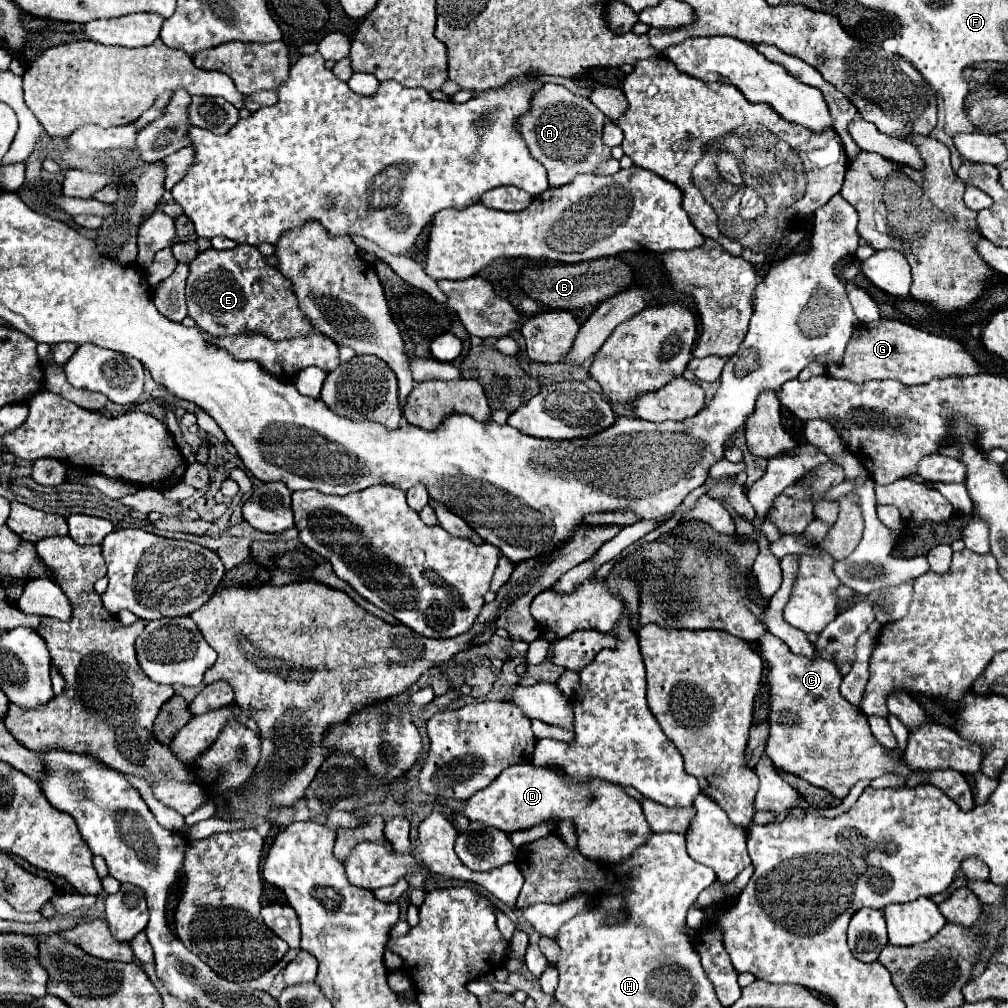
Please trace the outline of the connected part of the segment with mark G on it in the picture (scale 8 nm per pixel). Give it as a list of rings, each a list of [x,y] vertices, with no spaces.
[[[878,319],[874,323],[860,323],[854,329],[842,363],[828,365],[826,373],[834,379],[848,379],[852,383],[864,383],[872,379],[896,379],[904,385],[922,385],[930,383],[932,379],[950,375],[974,375],[980,373],[980,367],[954,339],[926,333],[902,321]]]

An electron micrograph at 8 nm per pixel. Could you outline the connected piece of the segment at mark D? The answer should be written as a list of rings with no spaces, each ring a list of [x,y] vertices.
[[[522,763],[502,771],[494,783],[466,799],[462,807],[452,809],[444,805],[440,809],[448,819],[460,813],[470,821],[498,827],[508,835],[534,827],[540,823],[540,819],[548,819],[548,815],[560,815],[560,821],[574,819],[578,829],[578,849],[596,863],[618,863],[640,847],[640,843],[644,843],[652,831],[644,819],[640,803],[630,799],[620,785],[590,783],[590,793],[594,795],[592,799],[588,799],[588,787],[584,787],[584,791],[576,795],[576,791],[572,791],[572,787],[568,787],[568,783],[556,775],[556,771],[544,771],[532,763]]]

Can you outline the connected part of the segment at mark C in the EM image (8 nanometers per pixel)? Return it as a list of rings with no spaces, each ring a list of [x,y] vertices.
[[[766,631],[756,645],[770,667],[770,737],[766,741],[766,755],[776,767],[794,773],[816,787],[828,789],[838,799],[844,799],[860,779],[876,779],[886,773],[908,779],[908,775],[914,773],[900,767],[902,759],[892,759],[892,751],[876,743],[868,717],[840,695],[838,687],[842,675],[834,661],[818,655],[814,659],[796,655],[770,631]]]

